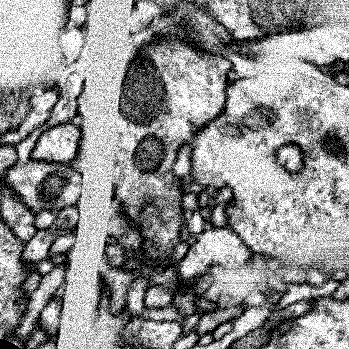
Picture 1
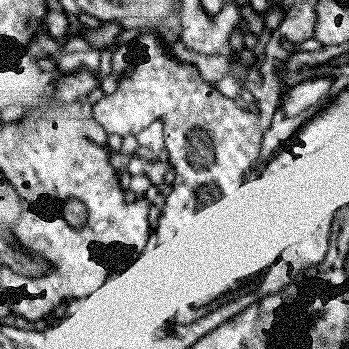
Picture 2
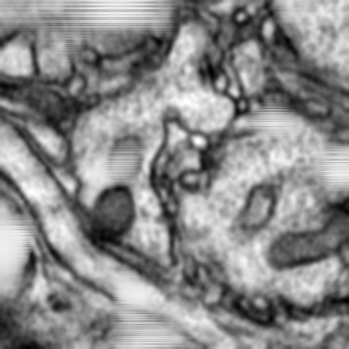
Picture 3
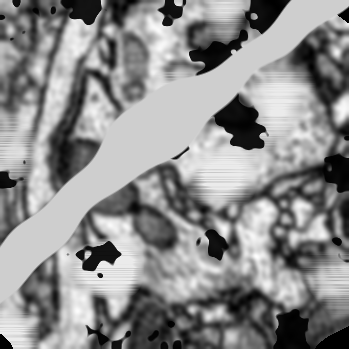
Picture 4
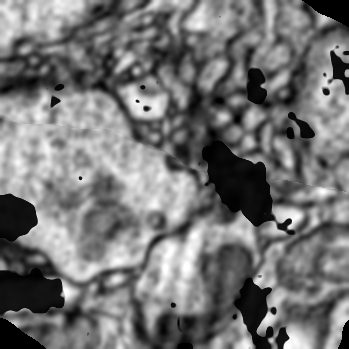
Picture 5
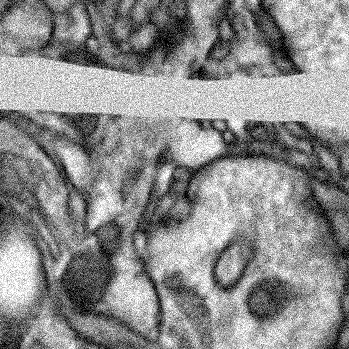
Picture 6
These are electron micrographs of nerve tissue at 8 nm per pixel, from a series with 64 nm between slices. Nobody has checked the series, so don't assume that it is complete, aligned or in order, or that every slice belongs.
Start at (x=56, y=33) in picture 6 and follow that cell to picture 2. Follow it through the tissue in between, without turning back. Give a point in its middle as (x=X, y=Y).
(x=299, y=22)

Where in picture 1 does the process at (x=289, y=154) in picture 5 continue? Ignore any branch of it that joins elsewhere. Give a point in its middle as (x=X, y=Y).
(x=43, y=218)

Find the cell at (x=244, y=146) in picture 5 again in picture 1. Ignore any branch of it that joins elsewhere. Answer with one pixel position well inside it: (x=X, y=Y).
(x=66, y=218)

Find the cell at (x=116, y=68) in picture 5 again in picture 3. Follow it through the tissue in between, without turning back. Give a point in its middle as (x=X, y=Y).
(x=253, y=78)

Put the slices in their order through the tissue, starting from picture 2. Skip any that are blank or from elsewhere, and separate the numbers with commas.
2, 3, 4, 6, 1, 5

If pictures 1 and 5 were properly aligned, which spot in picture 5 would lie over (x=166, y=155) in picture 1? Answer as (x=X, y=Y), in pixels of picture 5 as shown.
(x=215, y=203)

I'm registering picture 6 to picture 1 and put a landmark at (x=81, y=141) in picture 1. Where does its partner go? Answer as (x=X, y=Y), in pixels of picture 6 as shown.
(x=99, y=190)

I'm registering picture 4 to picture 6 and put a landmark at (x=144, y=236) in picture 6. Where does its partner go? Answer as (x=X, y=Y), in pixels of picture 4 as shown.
(x=179, y=198)

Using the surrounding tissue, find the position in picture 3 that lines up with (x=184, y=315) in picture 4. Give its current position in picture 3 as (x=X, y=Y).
(x=94, y=100)

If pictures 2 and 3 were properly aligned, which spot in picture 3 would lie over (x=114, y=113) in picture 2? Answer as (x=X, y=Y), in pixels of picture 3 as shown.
(x=215, y=110)

